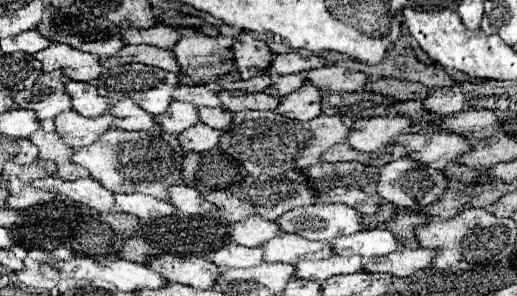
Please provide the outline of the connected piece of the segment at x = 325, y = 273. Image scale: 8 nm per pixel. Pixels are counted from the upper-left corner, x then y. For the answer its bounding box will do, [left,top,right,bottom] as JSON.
[295,256,363,280]

